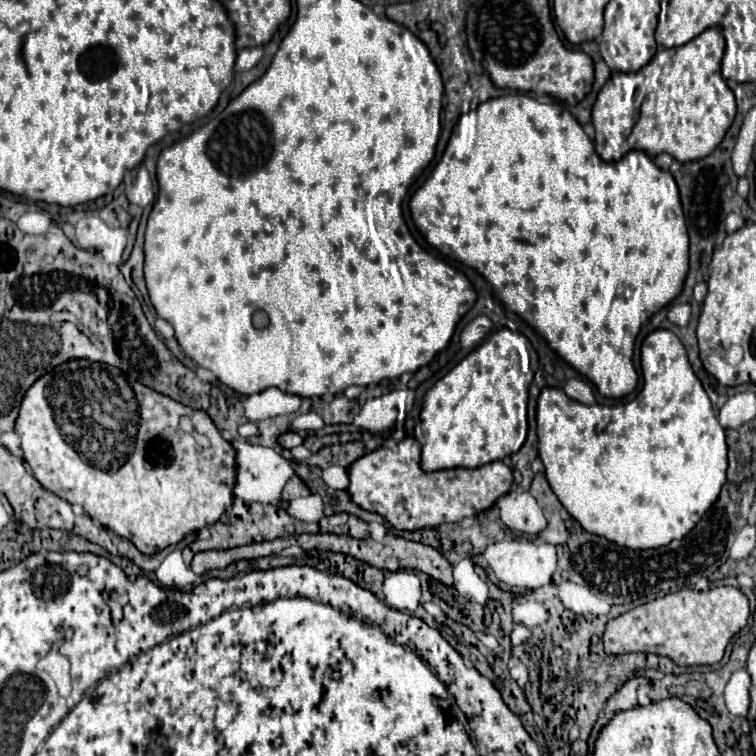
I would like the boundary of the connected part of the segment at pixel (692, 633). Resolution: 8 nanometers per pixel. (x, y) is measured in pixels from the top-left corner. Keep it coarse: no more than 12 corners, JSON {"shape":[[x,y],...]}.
{"shape":[[722,585],[659,595],[608,621],[608,655],[714,665],[748,623]]}

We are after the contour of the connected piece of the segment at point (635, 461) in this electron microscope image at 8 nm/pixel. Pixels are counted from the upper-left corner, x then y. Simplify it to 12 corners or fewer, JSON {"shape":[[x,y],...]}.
{"shape":[[680,339],[618,406],[538,397],[564,509],[632,549],[682,539],[726,437]]}

